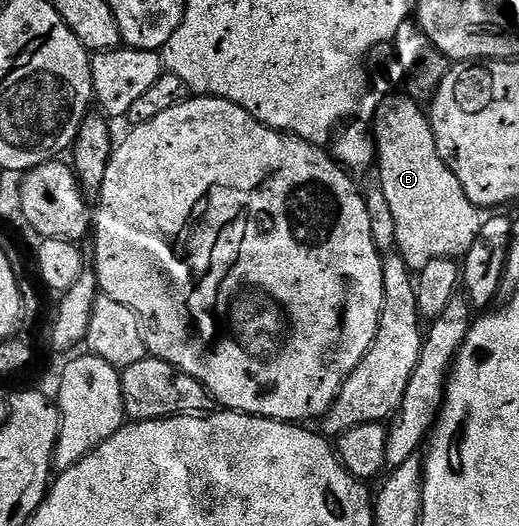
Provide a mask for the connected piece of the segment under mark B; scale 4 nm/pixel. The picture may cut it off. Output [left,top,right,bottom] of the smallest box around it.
[372,96,484,272]

